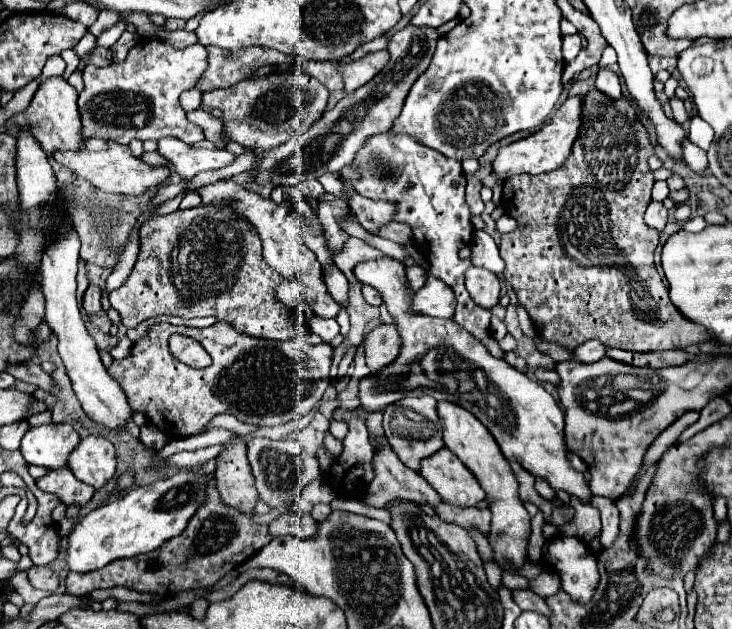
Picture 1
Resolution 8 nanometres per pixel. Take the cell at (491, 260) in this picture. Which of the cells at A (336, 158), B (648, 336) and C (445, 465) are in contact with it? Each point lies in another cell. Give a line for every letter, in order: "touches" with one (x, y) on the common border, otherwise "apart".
A: apart
B: touches (502, 259)
C: apart

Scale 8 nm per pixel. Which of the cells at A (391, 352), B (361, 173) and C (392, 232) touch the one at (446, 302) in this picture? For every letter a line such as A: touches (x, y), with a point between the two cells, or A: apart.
A: apart
B: touches (450, 289)
C: apart

